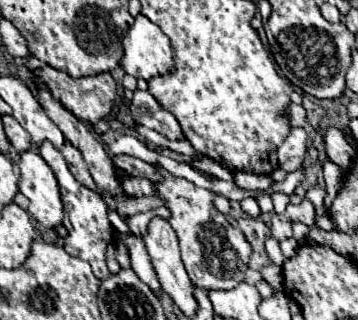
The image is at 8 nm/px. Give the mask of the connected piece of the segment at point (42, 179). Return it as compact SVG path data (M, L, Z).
M36 151L20 153L20 193L28 197L28 213L42 227L56 227L62 223L62 201L58 191L58 181L46 165L46 161Z

